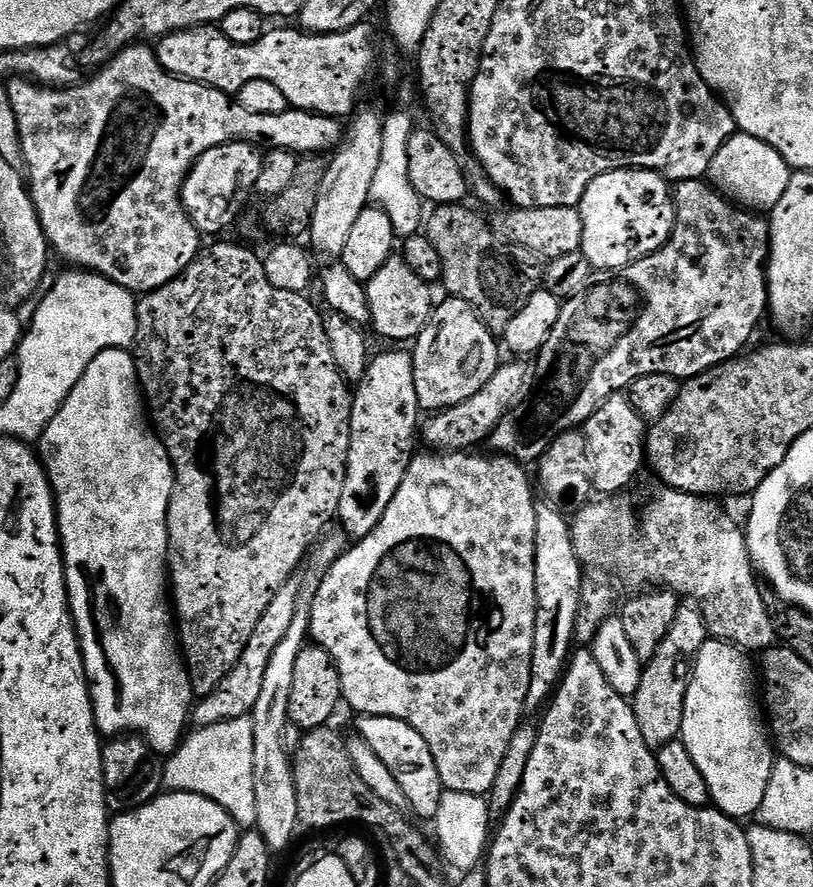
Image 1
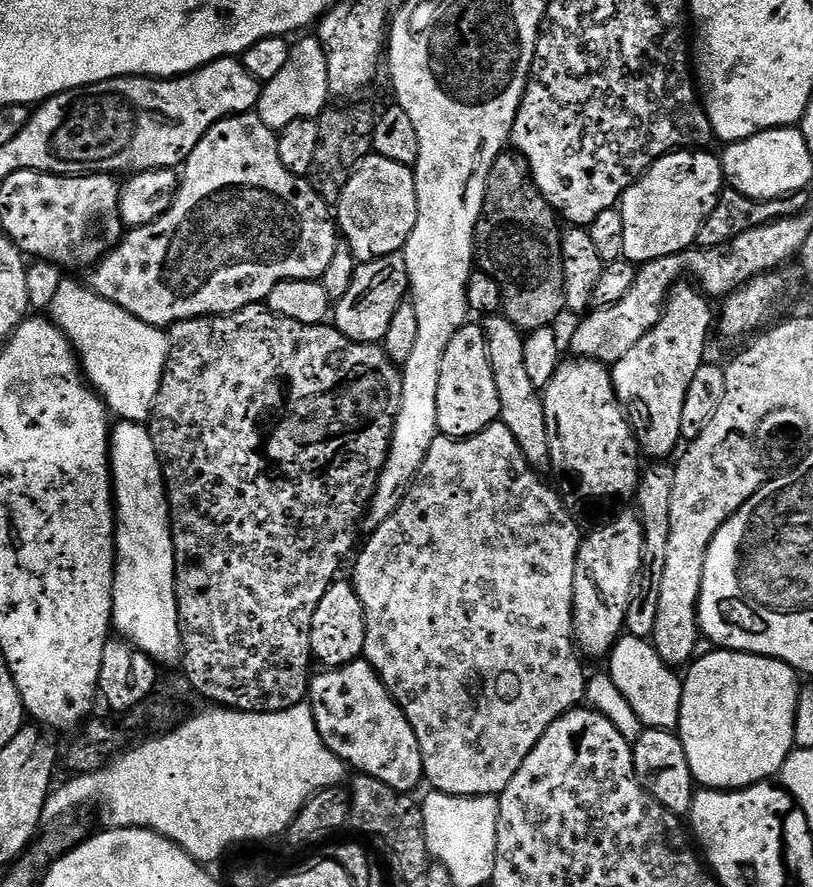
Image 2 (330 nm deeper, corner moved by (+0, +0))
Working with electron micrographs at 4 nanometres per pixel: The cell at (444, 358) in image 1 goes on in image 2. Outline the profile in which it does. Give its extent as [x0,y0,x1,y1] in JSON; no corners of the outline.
[437,322,500,440]

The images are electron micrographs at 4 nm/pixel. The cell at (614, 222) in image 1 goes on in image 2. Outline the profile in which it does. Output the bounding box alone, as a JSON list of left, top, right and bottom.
[619,150,726,265]

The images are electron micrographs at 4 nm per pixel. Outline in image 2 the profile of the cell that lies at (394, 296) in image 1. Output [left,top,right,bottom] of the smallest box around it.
[334,251,409,344]

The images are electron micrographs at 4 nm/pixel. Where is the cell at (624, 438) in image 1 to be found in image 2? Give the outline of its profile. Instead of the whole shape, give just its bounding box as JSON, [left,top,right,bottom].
[611,283,714,461]

